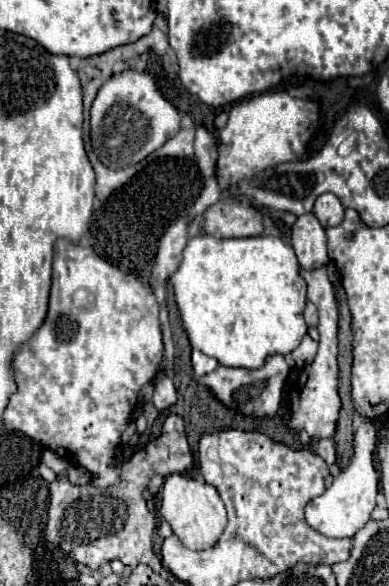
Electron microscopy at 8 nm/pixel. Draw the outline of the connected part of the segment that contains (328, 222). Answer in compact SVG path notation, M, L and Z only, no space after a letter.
M323 193L317 197L313 213L323 227L335 227L343 221L343 205L333 193Z

